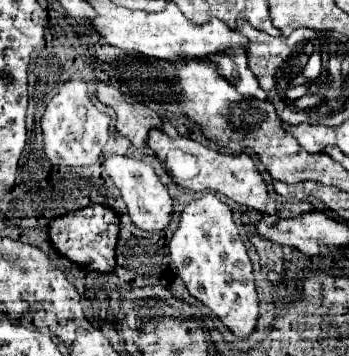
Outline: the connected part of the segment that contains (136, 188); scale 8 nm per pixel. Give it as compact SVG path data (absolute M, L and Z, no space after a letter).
M113 152L105 154L105 168L107 168L107 174L111 176L111 180L115 182L115 186L119 188L133 224L137 224L143 230L161 232L171 220L173 200L171 200L167 188L161 184L155 170L135 156L121 156L121 154L113 154Z

